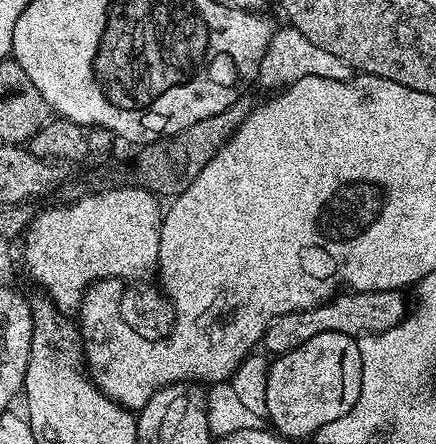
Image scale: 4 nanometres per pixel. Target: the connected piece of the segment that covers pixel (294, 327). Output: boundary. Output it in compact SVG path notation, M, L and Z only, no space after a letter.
M399 289L390 291L341 291L335 297L330 297L320 305L306 311L294 311L290 315L282 315L270 323L270 327L264 332L263 348L268 348L272 355L289 353L294 347L302 347L306 339L314 339L314 335L323 333L341 333L357 339L364 339L367 333L382 335L390 327L394 327L399 321L404 320L405 294Z

